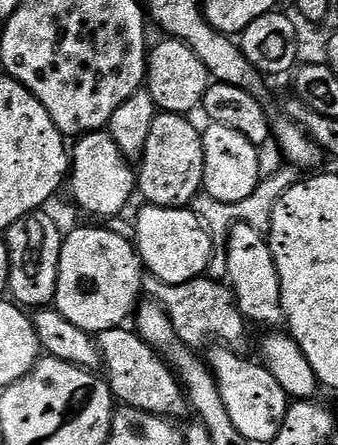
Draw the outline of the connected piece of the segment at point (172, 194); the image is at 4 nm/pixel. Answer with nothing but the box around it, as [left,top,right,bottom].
[138,112,204,209]

